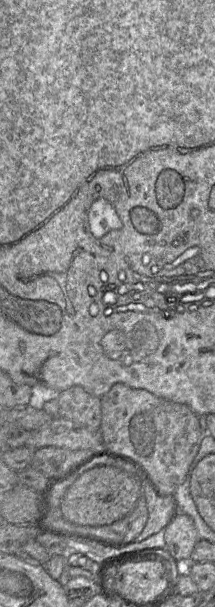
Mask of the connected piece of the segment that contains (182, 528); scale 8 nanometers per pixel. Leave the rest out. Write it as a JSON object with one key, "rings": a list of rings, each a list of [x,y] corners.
{"rings":[[[177,512],[164,529],[165,549],[178,565],[178,573],[182,565],[189,563],[190,555],[198,541],[198,535],[191,518]]]}

